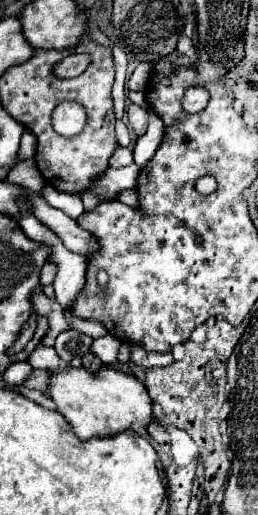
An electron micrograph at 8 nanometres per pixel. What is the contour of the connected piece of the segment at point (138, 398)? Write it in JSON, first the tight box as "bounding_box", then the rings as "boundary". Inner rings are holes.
{"bounding_box":[48,367,152,441],"boundary":[[[72,367],[52,373],[48,395],[54,399],[58,411],[72,425],[76,437],[80,437],[82,441],[88,441],[92,437],[118,435],[122,431],[146,429],[152,421],[152,399],[144,383],[112,367],[102,367],[98,375],[92,375],[84,367]]]}

